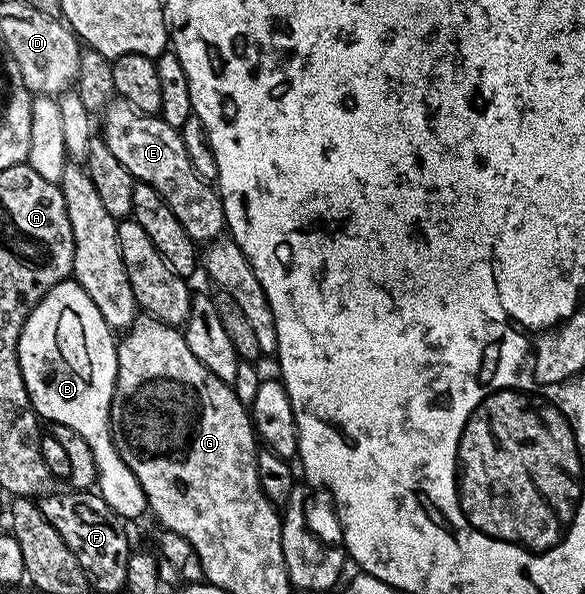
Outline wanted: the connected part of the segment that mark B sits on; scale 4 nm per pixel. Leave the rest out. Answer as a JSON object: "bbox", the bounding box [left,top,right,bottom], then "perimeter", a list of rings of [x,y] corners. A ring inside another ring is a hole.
{"bbox":[16,278,149,522],"perimeter":[[[65,278],[32,307],[32,313],[26,318],[16,343],[16,357],[24,379],[24,391],[28,393],[33,412],[41,421],[48,420],[49,425],[68,426],[75,434],[82,436],[86,446],[94,450],[96,484],[100,497],[121,521],[129,522],[128,520],[138,519],[143,512],[147,513],[149,506],[142,486],[138,486],[138,478],[134,478],[130,466],[126,466],[126,462],[118,454],[116,443],[112,441],[110,410],[118,374],[117,343],[114,329],[106,322],[106,318],[102,318],[90,294],[86,294],[86,290],[82,290],[82,286],[74,278]]]}

